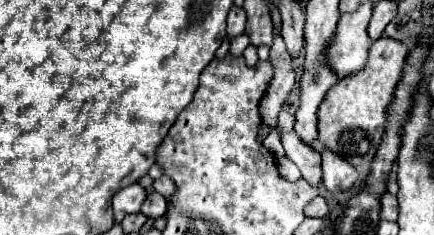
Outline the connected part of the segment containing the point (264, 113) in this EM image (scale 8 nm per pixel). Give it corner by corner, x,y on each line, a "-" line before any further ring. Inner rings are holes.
273,29
273,35
275,35
275,41
271,45
269,59
273,61
275,77
273,77
267,93
263,95
263,99
260,101
259,113
264,124
273,126
279,131
277,117
285,101
287,101
293,85
295,85
295,71
291,67
291,57
285,49
281,33

